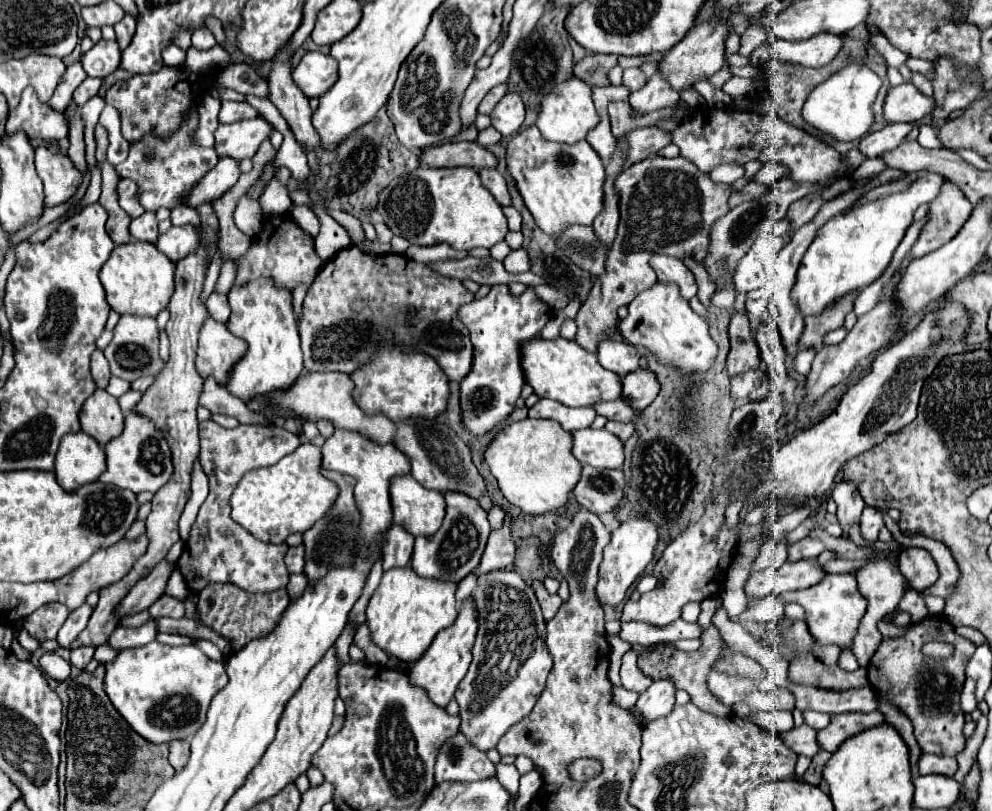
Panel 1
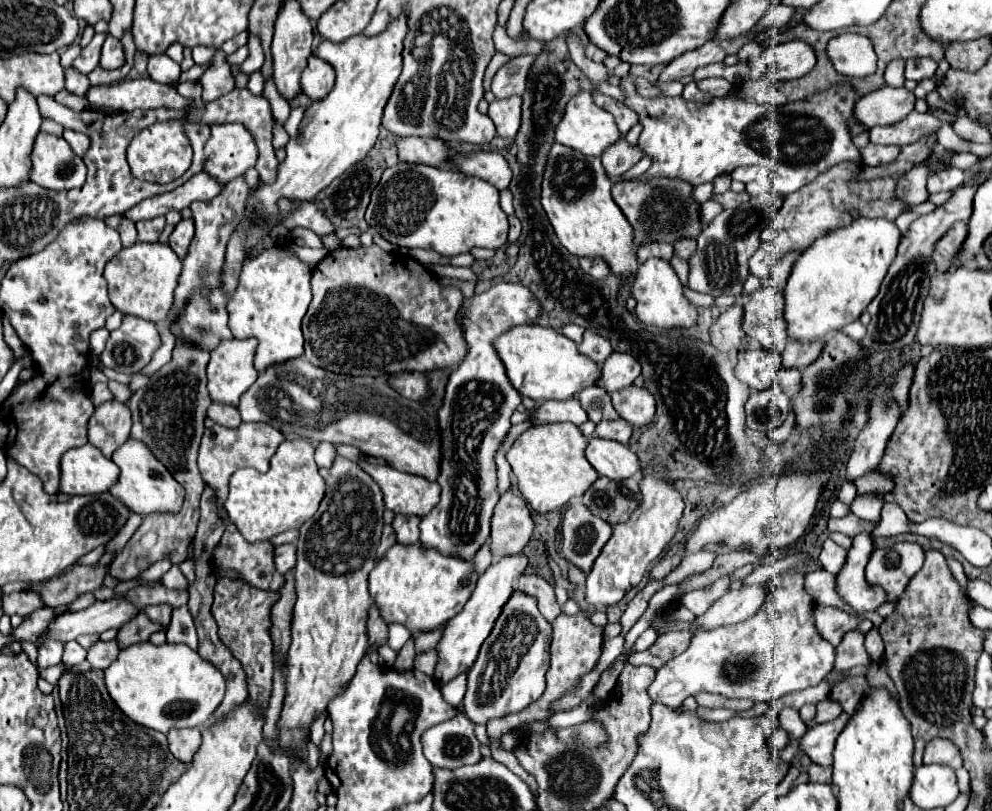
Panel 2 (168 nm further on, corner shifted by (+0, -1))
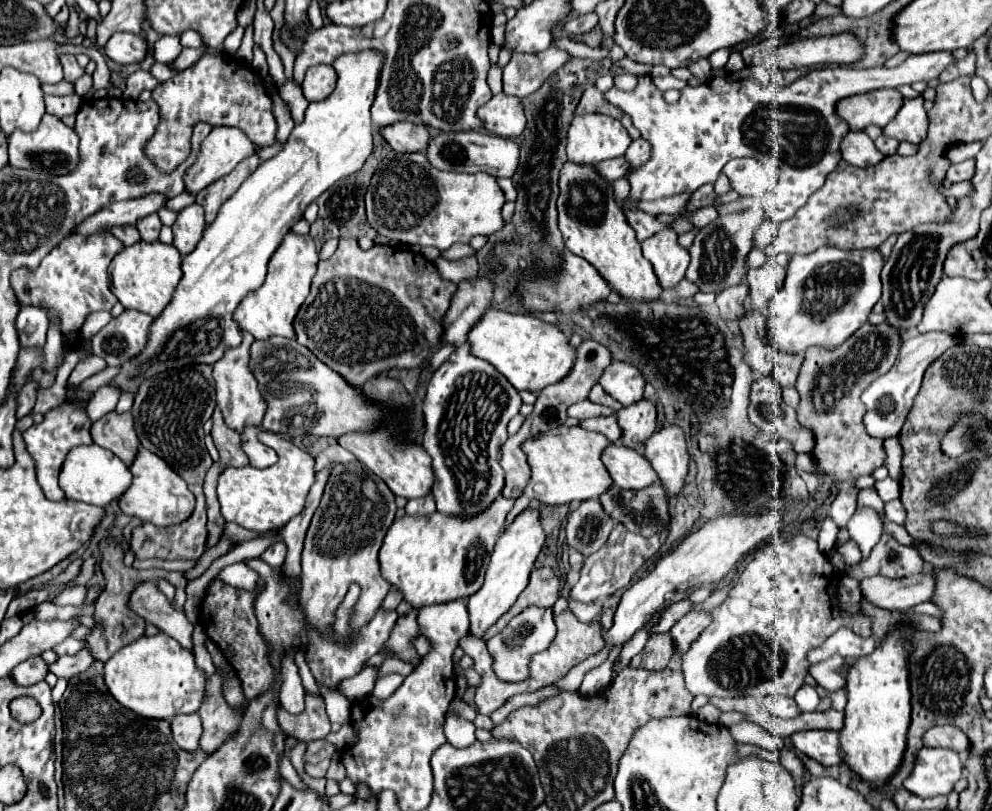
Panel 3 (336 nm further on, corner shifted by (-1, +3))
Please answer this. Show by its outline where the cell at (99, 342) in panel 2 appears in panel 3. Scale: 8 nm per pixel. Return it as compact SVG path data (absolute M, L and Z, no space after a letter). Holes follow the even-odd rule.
M98 311L98 313L92 313L86 317L84 325L82 325L82 337L90 339L94 333L98 333L108 321L112 319L112 315L108 311Z

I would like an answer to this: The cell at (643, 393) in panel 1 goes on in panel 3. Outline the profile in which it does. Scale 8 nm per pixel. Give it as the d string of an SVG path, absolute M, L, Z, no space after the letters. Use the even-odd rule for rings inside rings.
M642 399L618 411L618 425L622 429L622 445L640 449L656 427L656 405Z

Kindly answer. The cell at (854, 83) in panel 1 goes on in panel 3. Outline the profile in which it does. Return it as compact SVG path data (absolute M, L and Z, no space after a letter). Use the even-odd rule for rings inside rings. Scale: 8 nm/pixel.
M850 33L834 35L834 37L818 37L818 39L800 39L794 43L788 43L784 47L767 55L763 62L757 66L746 65L738 73L726 73L722 77L710 79L708 83L702 83L698 87L684 87L680 101L676 105L670 105L664 101L662 93L656 89L652 79L648 75L642 75L638 81L638 87L632 93L610 89L606 91L606 99L618 107L620 111L628 113L632 117L634 127L642 133L644 139L652 145L652 159L636 169L628 181L630 181L630 197L632 199L662 199L672 197L678 193L694 193L698 187L706 183L714 183L722 171L722 167L734 159L734 157L762 157L770 155L774 157L780 167L784 167L784 183L778 183L778 193L774 197L774 207L770 209L770 219L778 223L778 215L794 215L800 207L806 205L808 197L822 187L826 181L826 175L834 171L834 167L840 163L840 141L844 133L848 131L848 125L838 119L836 115L836 101L842 97L850 97L856 93L868 93L874 89L884 87L898 87L898 85L912 85L916 81L930 81L936 79L952 61L952 53L938 51L938 53L926 53L926 55L910 55L902 65L888 69L888 67L874 67L874 69L854 69L854 67L826 67L810 71L808 75L796 79L794 83L786 87L774 87L772 79L768 75L769 69L800 69L822 63L822 52L828 63L838 65L850 65L858 61L864 53L864 45Z

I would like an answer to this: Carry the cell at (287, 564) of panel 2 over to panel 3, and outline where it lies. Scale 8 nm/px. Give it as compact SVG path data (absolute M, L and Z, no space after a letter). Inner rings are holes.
M282 541L270 545L270 547L260 555L260 559L266 561L268 565L272 565L272 567L280 567L280 565L284 563L284 559L286 559L286 545L284 545Z

